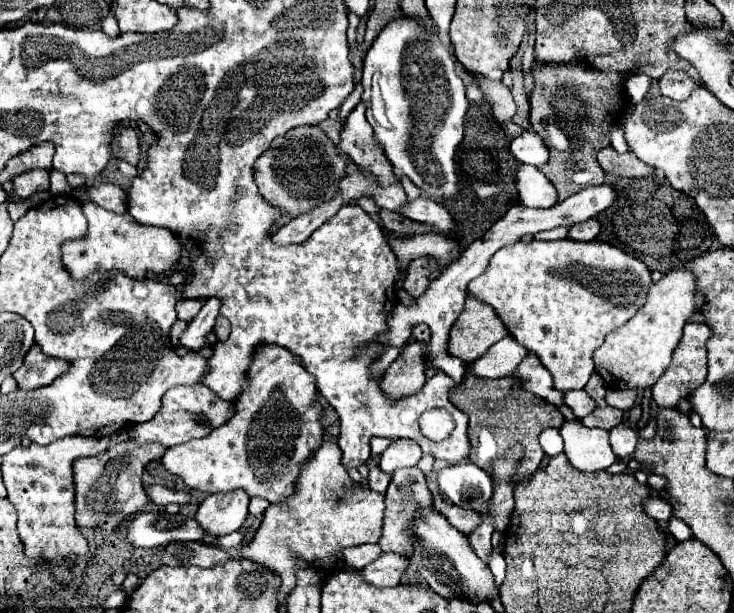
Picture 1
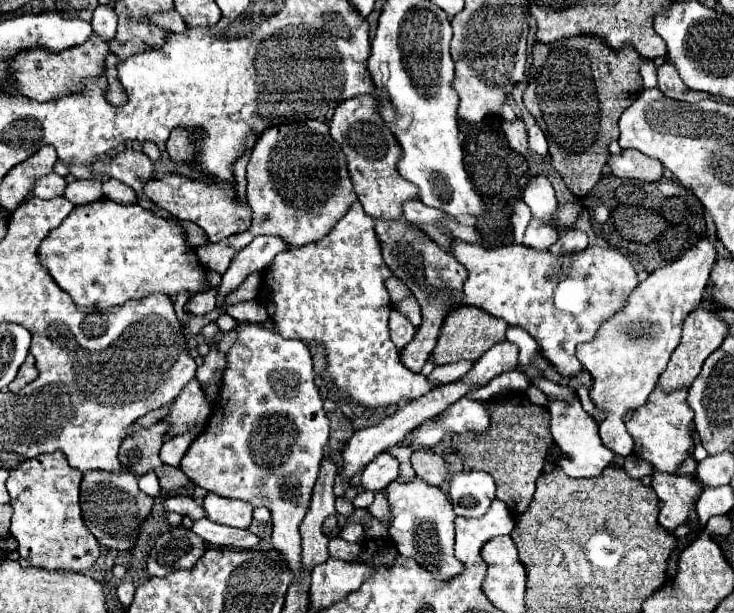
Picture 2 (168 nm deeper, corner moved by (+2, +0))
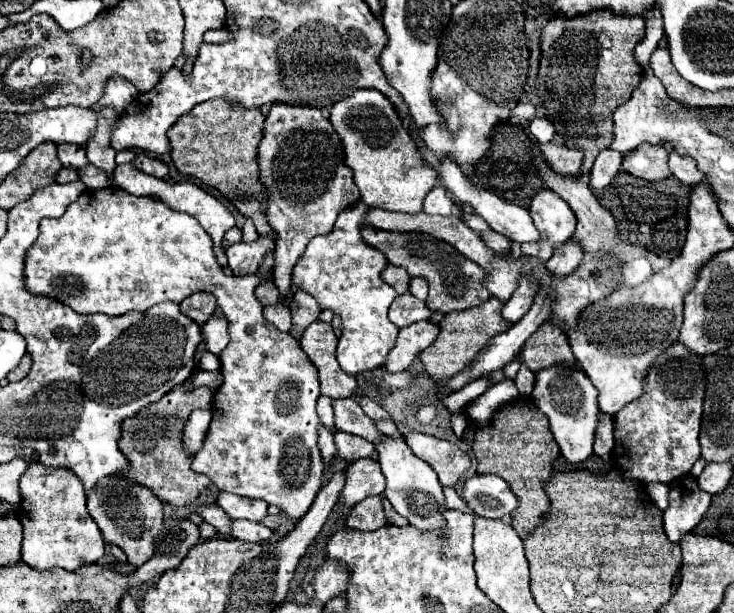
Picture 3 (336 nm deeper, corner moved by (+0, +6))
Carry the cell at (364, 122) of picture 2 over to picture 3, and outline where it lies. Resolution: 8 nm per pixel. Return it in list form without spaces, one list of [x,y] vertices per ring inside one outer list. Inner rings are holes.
[[[370,88],[356,90],[352,96],[332,106],[330,124],[342,140],[346,166],[352,169],[366,206],[406,214],[422,212],[424,196],[434,188],[438,174],[434,168],[422,164],[418,142],[404,128],[402,118],[384,94]]]

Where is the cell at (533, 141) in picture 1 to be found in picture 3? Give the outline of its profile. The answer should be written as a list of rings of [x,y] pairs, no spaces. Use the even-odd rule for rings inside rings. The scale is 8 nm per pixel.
[[[534,118],[530,122],[530,134],[536,138],[536,142],[546,144],[554,138],[556,130],[554,130],[554,124],[548,118]]]

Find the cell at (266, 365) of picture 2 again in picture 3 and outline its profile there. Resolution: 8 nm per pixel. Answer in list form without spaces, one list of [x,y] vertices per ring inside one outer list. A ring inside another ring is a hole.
[[[108,186],[104,190],[86,190],[86,192],[82,192],[78,196],[78,200],[74,204],[68,206],[68,210],[64,212],[62,218],[44,218],[40,222],[40,234],[38,234],[36,242],[30,246],[30,250],[26,252],[24,280],[26,280],[26,290],[30,294],[54,298],[54,300],[70,306],[78,314],[96,314],[96,312],[100,312],[100,314],[106,314],[106,316],[122,316],[122,314],[132,312],[132,310],[146,312],[154,304],[160,304],[160,302],[166,302],[166,300],[180,304],[186,296],[190,296],[194,292],[210,292],[210,294],[214,294],[220,310],[224,312],[224,316],[228,320],[230,342],[224,348],[224,352],[220,354],[220,360],[222,360],[220,372],[224,374],[224,382],[222,382],[222,386],[214,394],[212,424],[210,424],[210,430],[206,434],[202,450],[192,456],[192,466],[196,468],[196,472],[206,474],[222,492],[230,492],[230,494],[238,494],[238,496],[262,498],[268,504],[274,504],[282,512],[286,512],[290,520],[298,520],[298,518],[302,518],[302,514],[306,514],[306,510],[312,506],[316,494],[322,488],[322,476],[324,476],[324,462],[322,462],[322,456],[320,456],[320,450],[318,450],[318,444],[316,444],[316,440],[318,440],[318,426],[320,426],[320,418],[316,414],[316,400],[320,396],[320,382],[318,382],[316,368],[308,360],[308,356],[300,350],[300,344],[290,334],[280,332],[274,324],[266,322],[266,318],[262,316],[262,308],[264,306],[258,304],[258,300],[254,296],[254,288],[258,286],[258,276],[256,274],[252,274],[252,276],[226,276],[222,272],[222,268],[216,262],[214,252],[212,252],[212,238],[206,234],[206,230],[198,224],[198,220],[194,216],[170,210],[164,202],[154,200],[154,198],[132,196],[132,194],[128,194],[128,192],[124,192],[122,188],[116,188],[116,186]]]

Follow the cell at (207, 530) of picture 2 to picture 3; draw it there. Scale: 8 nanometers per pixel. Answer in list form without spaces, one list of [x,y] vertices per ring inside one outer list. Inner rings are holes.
[[[234,520],[232,522],[232,536],[244,542],[252,542],[252,544],[264,544],[270,542],[274,530],[266,528],[260,522],[250,522],[250,520]]]

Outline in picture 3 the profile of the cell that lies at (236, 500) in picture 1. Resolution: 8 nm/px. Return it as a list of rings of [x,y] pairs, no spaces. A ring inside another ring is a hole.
[[[220,492],[218,506],[230,514],[234,520],[254,520],[262,522],[268,516],[268,504],[264,500],[252,500],[228,492]]]

